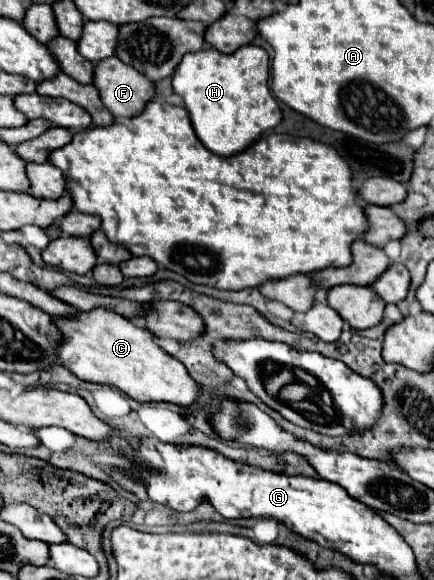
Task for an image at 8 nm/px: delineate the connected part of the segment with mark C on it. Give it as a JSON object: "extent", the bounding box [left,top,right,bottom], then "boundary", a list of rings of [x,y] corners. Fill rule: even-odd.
{"extent":[55,309,201,407],"boundary":[[[105,309],[77,313],[73,319],[55,319],[55,323],[63,333],[59,359],[79,379],[117,387],[139,403],[165,401],[191,407],[201,397],[201,385],[179,359],[155,343],[155,335],[147,331],[147,327]]]}

